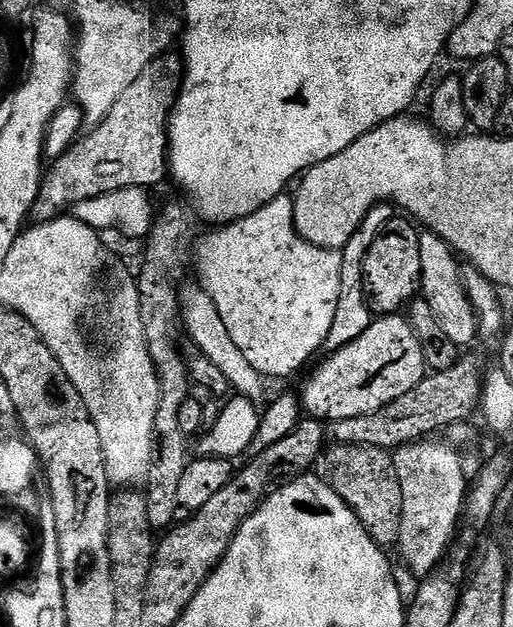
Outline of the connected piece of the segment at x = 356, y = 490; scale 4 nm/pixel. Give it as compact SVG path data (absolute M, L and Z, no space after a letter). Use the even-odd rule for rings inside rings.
M331 444L314 458L312 473L315 473L352 512L358 516L357 524L378 545L393 546L398 540L399 502L393 488L386 489L388 461L381 452L366 447Z

